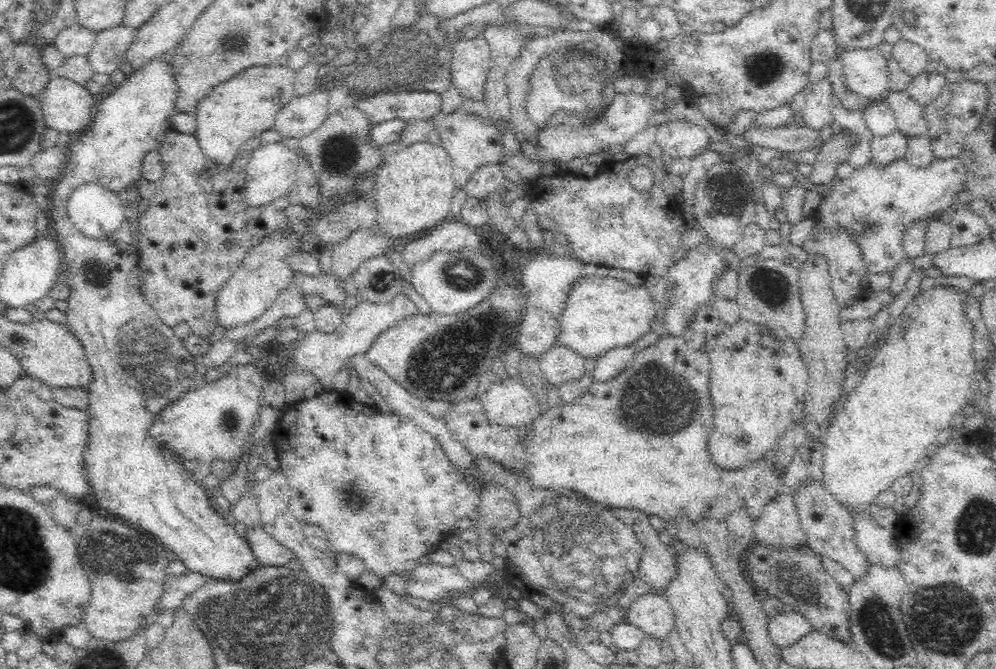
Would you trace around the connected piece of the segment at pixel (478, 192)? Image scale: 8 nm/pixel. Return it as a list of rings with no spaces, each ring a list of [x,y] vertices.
[[[502,164],[482,165],[463,188],[468,197],[484,199],[498,192],[504,186],[505,177]]]

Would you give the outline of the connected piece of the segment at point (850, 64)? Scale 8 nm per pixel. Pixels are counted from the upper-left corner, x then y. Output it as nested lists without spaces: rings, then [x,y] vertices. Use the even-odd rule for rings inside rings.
[[[876,48],[853,49],[839,58],[846,76],[844,85],[848,94],[860,96],[874,102],[881,99],[888,91],[887,59]]]

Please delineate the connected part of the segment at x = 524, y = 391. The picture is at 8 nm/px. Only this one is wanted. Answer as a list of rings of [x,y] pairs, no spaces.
[[[507,376],[497,383],[494,383],[488,390],[485,390],[480,398],[488,420],[500,426],[524,426],[534,422],[541,410],[539,400],[531,389],[521,379]]]

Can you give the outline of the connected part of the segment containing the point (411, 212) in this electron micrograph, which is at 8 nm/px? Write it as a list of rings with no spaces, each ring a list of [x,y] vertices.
[[[427,140],[405,145],[389,155],[367,192],[376,201],[375,222],[381,231],[395,240],[450,219],[450,201],[456,190],[453,171],[453,160],[447,150]]]

